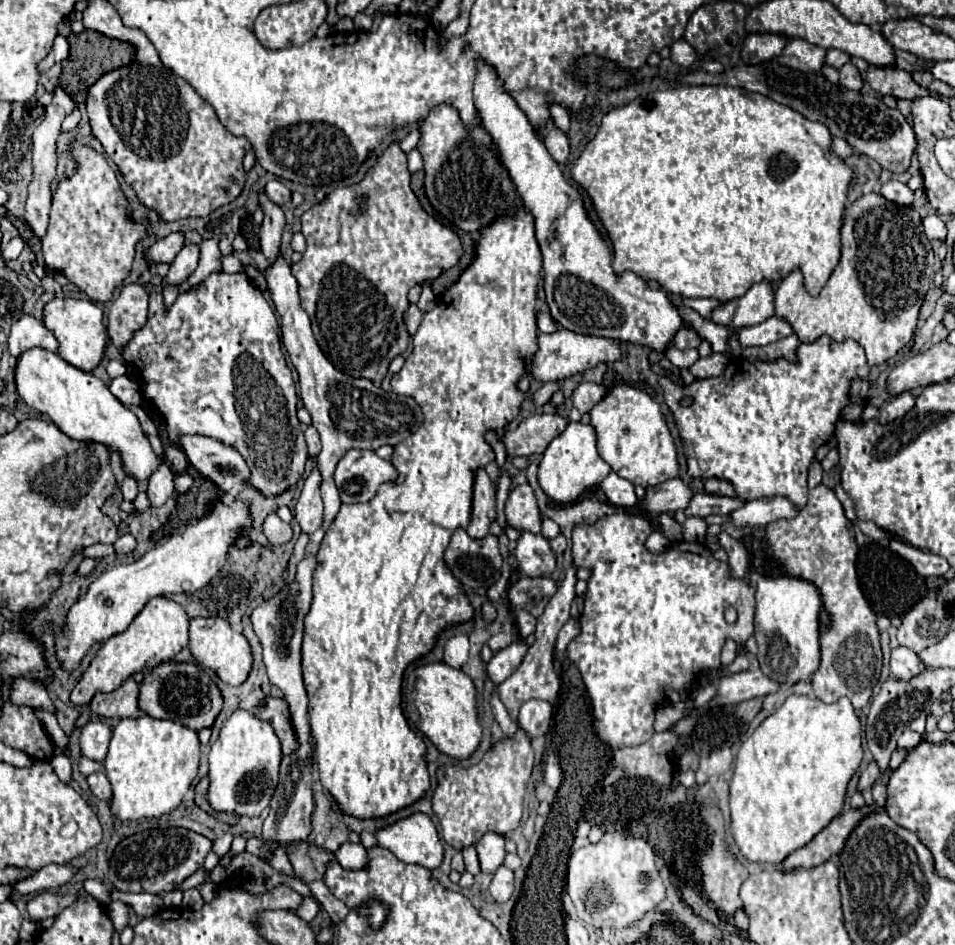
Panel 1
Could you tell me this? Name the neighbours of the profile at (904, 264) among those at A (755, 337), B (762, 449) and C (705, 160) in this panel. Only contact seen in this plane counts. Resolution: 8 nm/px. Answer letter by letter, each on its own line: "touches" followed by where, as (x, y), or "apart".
A: touches (787, 323)
B: touches (840, 342)
C: touches (832, 270)

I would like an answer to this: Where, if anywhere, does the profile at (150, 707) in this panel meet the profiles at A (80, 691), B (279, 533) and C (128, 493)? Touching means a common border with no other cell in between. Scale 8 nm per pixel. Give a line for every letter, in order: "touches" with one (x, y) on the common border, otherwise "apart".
A: touches (156, 665)
B: apart
C: apart

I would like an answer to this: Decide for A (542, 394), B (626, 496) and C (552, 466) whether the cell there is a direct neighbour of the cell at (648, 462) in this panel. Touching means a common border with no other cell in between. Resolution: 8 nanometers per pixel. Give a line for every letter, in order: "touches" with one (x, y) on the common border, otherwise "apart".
A: apart
B: touches (623, 477)
C: touches (596, 448)

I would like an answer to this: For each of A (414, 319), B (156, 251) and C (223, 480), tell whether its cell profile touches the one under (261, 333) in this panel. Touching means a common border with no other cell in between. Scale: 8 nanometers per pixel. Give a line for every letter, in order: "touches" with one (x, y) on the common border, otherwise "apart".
A: apart
B: apart
C: touches (224, 443)

